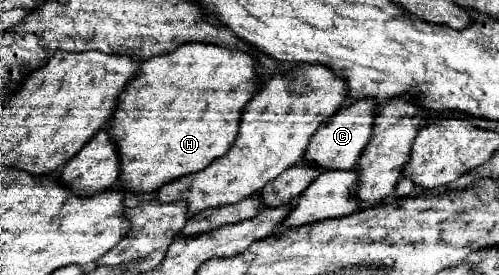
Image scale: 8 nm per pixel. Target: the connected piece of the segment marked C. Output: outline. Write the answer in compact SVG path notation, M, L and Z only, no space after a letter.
M362 98L346 108L340 108L334 116L330 116L328 120L324 120L324 124L320 124L320 128L316 130L316 134L308 144L308 152L304 154L304 160L320 168L354 168L364 148L372 140L376 106L378 106L376 100Z

